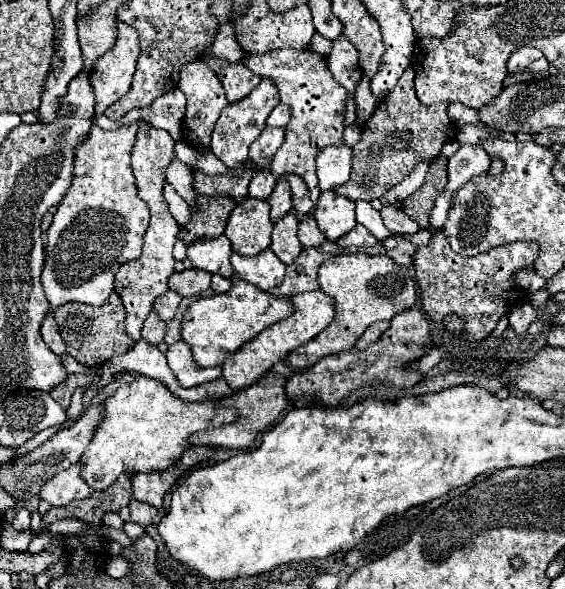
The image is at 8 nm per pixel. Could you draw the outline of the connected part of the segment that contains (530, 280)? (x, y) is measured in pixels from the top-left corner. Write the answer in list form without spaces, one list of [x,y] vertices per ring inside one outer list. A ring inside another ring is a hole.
[[[520,270],[516,272],[516,284],[522,288],[542,288],[546,280],[542,280],[534,270]]]

